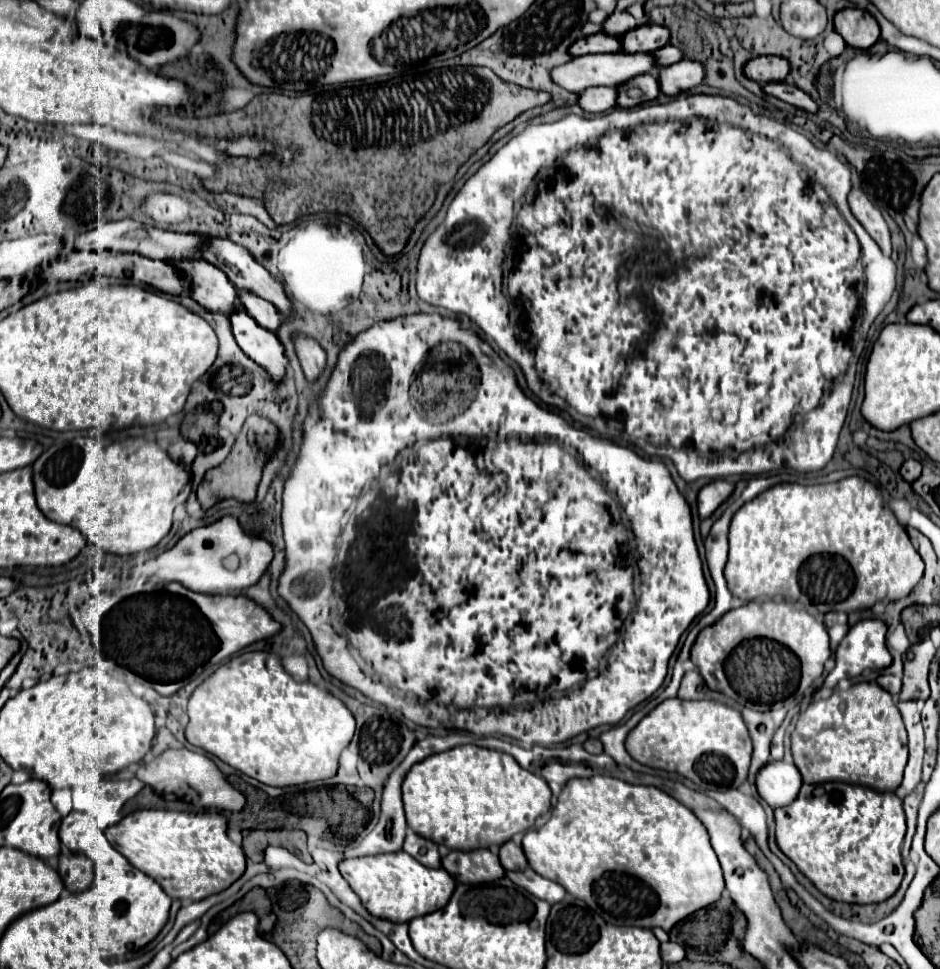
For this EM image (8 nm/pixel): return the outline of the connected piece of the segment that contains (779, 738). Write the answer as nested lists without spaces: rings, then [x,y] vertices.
[[[779,729],[773,737],[773,743],[771,743],[771,759],[783,759],[783,733],[785,729]]]

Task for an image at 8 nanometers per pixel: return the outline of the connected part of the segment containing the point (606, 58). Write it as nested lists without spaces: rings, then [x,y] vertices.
[[[607,53],[607,55],[581,55],[571,59],[571,63],[563,63],[555,69],[551,69],[551,79],[553,83],[557,83],[559,87],[571,91],[571,93],[581,93],[589,87],[617,87],[619,83],[625,83],[627,79],[647,73],[647,71],[659,71],[659,67],[655,65],[653,57],[649,53]]]

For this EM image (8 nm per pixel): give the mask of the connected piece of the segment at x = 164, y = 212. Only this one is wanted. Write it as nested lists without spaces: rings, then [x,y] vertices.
[[[157,193],[145,201],[145,213],[159,223],[181,223],[189,217],[191,205],[181,197]]]

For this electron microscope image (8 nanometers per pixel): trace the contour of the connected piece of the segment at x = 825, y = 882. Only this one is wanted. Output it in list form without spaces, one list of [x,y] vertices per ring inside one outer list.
[[[821,783],[821,785],[803,785],[797,799],[781,809],[775,809],[775,823],[777,823],[777,831],[775,831],[775,839],[777,839],[777,847],[797,865],[797,869],[823,893],[829,895],[829,899],[833,901],[845,901],[845,903],[881,903],[885,899],[889,899],[901,885],[901,879],[905,875],[903,869],[903,861],[901,861],[901,843],[905,837],[905,813],[903,813],[903,803],[895,793],[879,793],[873,791],[869,787],[861,787],[861,785],[849,785],[849,783]]]

